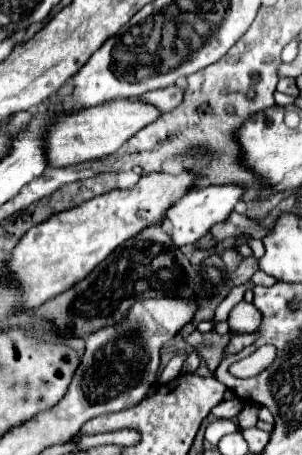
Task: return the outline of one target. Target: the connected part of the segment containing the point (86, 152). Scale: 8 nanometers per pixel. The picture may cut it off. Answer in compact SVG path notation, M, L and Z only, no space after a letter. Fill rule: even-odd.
M114 99L96 107L84 107L72 113L62 113L46 131L48 167L70 167L84 161L94 161L118 151L136 131L152 123L160 111L142 101Z

